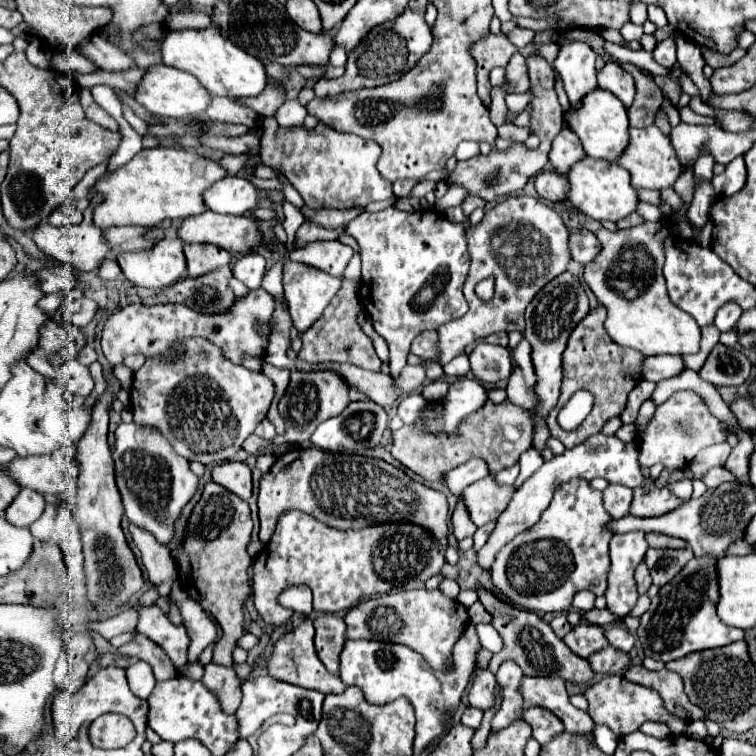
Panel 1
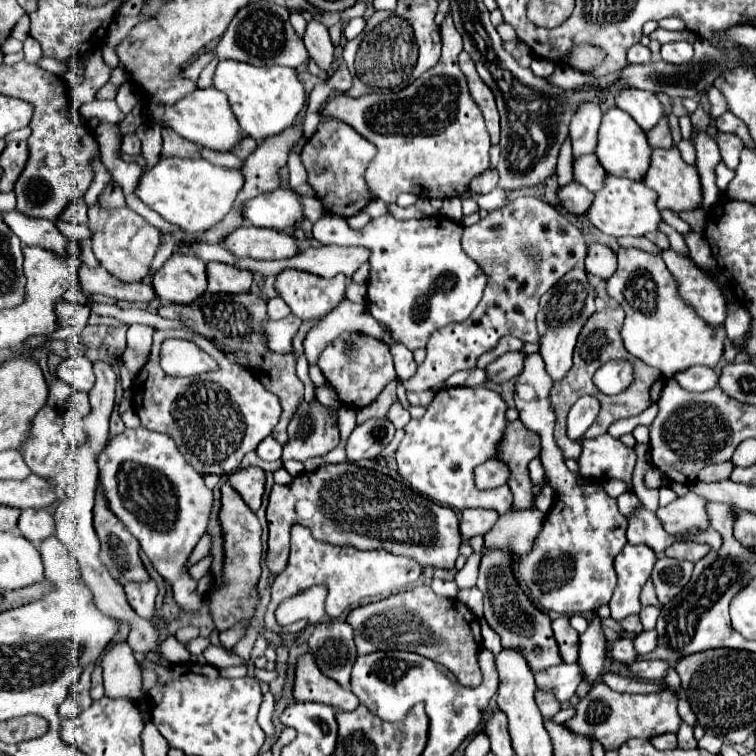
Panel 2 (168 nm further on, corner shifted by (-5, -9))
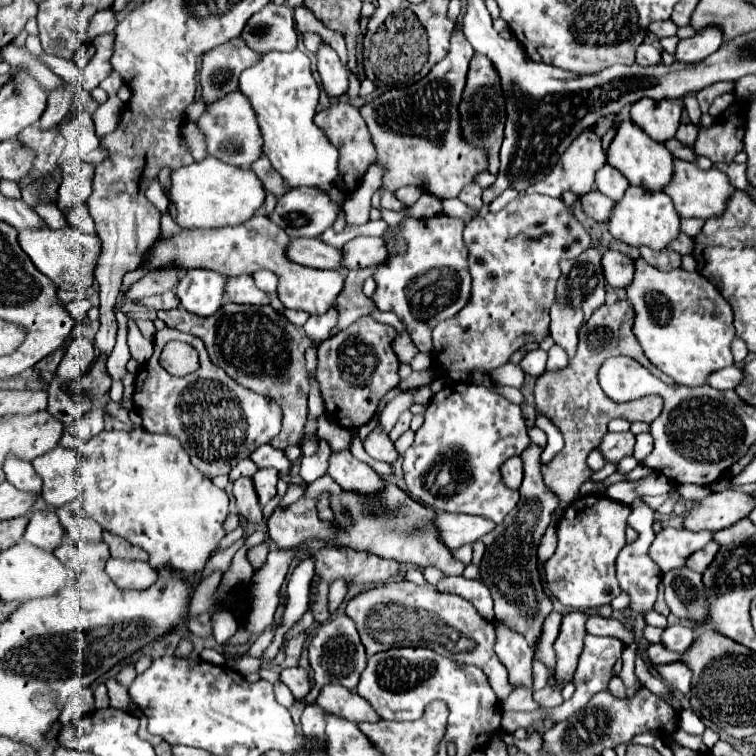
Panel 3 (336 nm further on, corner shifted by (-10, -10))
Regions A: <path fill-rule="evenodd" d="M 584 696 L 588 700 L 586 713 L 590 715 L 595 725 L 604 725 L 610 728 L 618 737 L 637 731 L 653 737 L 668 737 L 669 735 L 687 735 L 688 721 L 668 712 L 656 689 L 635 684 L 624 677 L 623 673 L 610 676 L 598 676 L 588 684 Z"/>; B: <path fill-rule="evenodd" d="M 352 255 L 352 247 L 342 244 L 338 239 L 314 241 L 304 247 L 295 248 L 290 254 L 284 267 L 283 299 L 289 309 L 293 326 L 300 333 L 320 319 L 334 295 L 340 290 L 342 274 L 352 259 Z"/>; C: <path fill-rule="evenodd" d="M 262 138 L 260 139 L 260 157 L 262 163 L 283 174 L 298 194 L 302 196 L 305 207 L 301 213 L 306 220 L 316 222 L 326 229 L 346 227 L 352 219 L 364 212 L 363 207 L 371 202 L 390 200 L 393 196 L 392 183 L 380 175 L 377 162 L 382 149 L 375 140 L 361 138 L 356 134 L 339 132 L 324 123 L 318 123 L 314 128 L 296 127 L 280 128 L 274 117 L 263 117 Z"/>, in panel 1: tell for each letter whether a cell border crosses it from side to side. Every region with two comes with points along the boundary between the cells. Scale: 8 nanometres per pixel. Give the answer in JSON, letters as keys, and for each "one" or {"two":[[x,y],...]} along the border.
{"A":{"two":[[639,730],[638,728],[645,721],[659,721],[667,727],[671,734]]},"B":{"two":[[289,260],[307,263],[341,278]]},"C":{"two":[[305,207],[313,210],[321,208],[345,209],[355,206],[362,207]]}}

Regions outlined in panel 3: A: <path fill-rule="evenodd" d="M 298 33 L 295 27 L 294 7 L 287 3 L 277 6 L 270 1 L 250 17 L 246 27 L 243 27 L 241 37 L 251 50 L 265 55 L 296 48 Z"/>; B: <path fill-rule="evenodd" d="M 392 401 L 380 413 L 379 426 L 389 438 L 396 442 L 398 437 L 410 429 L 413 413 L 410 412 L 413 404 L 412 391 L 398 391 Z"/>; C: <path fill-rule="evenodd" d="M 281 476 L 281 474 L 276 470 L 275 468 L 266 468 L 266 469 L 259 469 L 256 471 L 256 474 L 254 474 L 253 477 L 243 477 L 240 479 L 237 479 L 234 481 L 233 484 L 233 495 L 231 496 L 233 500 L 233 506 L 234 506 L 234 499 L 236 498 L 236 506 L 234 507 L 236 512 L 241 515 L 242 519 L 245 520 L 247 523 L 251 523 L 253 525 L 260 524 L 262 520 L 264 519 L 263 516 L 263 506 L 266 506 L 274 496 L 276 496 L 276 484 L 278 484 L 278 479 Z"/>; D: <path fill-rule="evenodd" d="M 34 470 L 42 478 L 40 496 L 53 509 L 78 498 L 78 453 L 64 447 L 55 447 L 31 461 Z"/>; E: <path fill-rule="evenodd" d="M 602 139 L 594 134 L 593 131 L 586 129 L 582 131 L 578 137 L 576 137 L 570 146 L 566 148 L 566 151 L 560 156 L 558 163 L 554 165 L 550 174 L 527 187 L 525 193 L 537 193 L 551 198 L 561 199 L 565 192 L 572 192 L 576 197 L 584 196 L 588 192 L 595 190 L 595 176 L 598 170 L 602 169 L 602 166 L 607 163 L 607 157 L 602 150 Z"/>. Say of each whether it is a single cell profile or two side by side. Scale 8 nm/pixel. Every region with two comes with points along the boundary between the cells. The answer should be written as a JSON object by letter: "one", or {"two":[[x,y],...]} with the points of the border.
{"A":"one","B":{"two":[[409,409],[395,421],[389,435]]},"C":{"two":[[253,477],[253,485],[259,503],[262,506]]},"D":"one","E":"one"}

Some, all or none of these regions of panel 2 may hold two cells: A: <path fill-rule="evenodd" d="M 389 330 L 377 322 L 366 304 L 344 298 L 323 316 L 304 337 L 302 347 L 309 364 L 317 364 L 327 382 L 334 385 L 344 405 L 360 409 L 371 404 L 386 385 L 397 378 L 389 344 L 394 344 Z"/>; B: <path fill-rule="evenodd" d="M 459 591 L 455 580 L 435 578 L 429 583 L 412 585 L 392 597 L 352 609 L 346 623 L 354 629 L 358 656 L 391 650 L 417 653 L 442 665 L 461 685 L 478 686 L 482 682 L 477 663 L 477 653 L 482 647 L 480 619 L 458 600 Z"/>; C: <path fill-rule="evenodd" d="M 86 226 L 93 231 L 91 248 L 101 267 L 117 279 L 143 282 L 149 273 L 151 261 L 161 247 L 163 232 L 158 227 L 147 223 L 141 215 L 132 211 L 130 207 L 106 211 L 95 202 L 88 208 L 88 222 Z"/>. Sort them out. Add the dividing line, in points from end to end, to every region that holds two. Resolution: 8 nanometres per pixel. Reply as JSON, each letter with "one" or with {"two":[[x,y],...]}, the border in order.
{"A":{"two":[[388,344],[369,334],[344,331],[322,350],[317,358],[317,363]]},"B":{"two":[[429,583],[430,588],[440,596],[457,599]]},"C":"one"}

